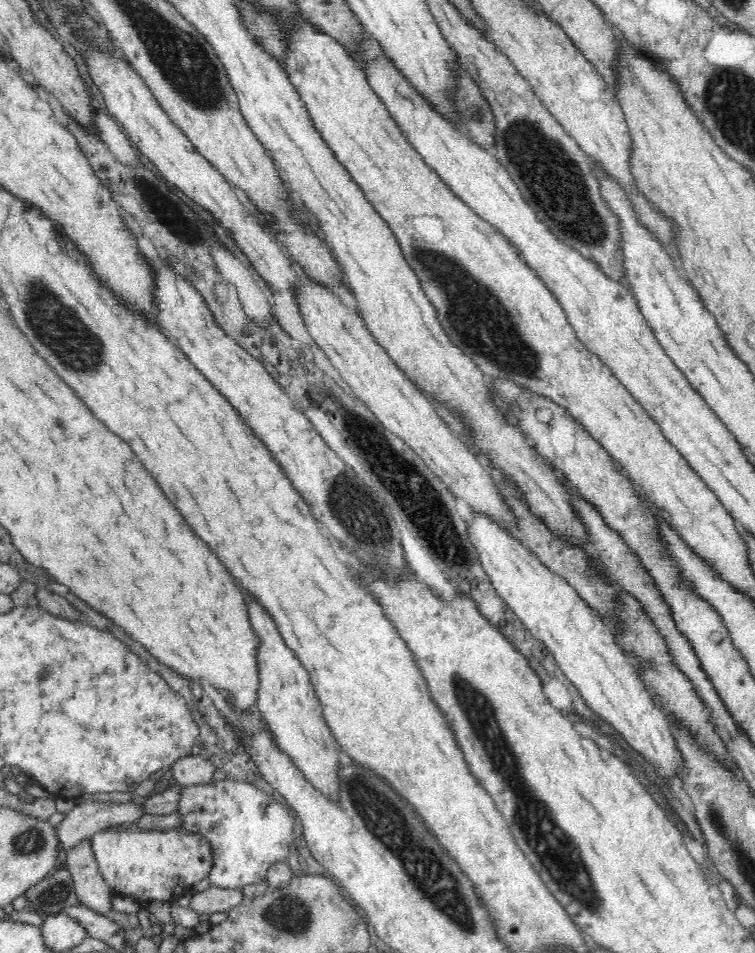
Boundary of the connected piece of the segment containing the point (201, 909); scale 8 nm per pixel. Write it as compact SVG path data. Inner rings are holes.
M211 885L202 892L192 892L189 907L200 914L228 912L242 902L242 889L228 889Z

